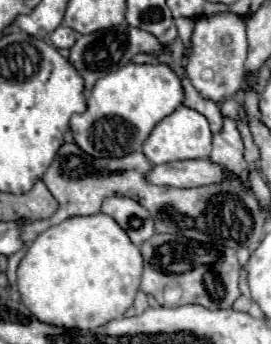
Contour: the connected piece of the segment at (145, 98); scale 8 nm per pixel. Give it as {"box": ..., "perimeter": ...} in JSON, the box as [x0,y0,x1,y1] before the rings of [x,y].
{"box":[70,63,184,157],"perimeter":[[[128,63],[118,71],[102,77],[88,97],[88,109],[84,115],[74,115],[70,129],[78,147],[92,157],[124,157],[142,149],[150,131],[166,115],[176,111],[184,103],[182,79],[166,63]]]}

